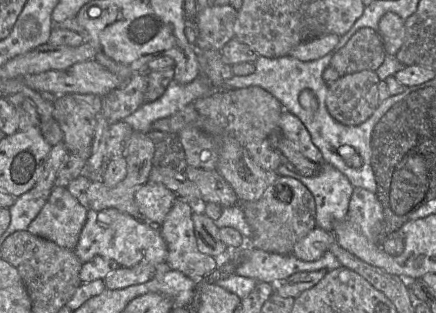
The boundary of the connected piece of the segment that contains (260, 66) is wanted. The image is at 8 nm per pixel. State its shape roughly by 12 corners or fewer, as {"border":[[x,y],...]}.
{"border":[[334,51],[314,61],[258,56],[255,71],[225,89],[258,86],[294,114],[310,90],[324,104],[322,79]]}

